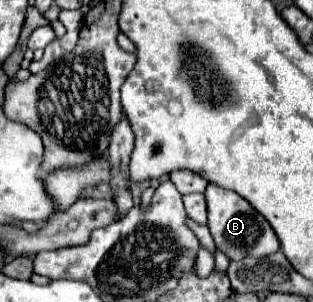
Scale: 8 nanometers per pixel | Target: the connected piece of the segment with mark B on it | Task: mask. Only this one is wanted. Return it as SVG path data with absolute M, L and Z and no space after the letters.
M209 184L205 190L207 210L209 210L209 230L217 248L233 262L243 258L263 258L279 250L279 240L269 226L269 222L249 204L245 198L231 190L223 190L215 184Z

